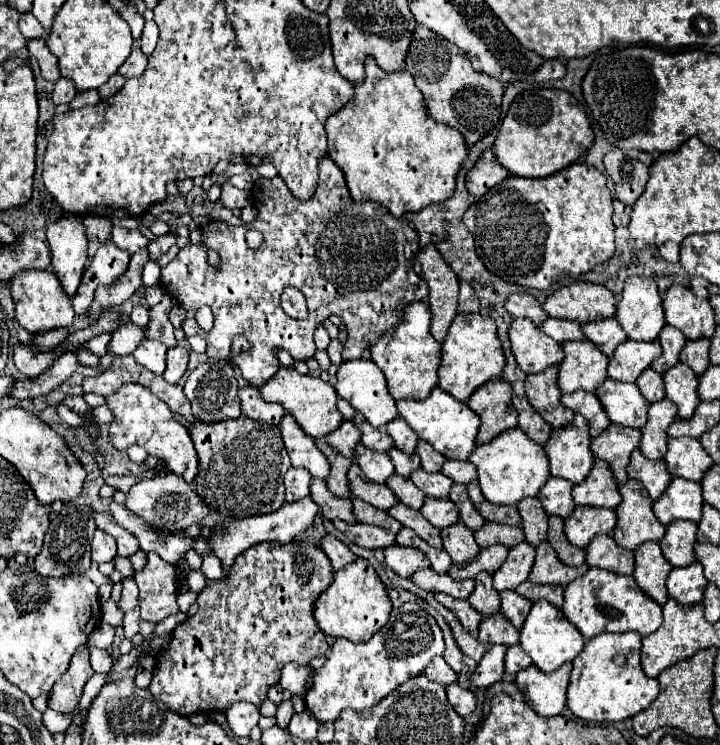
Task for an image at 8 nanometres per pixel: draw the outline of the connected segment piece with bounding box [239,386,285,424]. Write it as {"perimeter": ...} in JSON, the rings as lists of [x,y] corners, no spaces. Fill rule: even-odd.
{"perimeter":[[[243,386],[239,388],[239,400],[241,400],[241,412],[245,418],[253,418],[267,424],[279,424],[285,410],[279,404],[263,402],[257,388]]]}

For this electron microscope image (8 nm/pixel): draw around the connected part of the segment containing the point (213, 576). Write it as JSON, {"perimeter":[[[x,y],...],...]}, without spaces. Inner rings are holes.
{"perimeter":[[[209,552],[203,556],[203,566],[201,566],[201,572],[207,576],[207,580],[221,580],[223,578],[223,568],[221,568],[221,562]]]}

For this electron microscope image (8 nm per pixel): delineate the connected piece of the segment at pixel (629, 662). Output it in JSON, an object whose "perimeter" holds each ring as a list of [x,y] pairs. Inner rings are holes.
{"perimeter":[[[603,632],[591,638],[573,660],[567,688],[567,708],[585,722],[621,722],[645,710],[657,698],[659,682],[643,674],[639,652],[641,636],[635,632]]]}

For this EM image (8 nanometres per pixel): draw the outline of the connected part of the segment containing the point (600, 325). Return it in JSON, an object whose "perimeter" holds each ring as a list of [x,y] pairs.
{"perimeter":[[[615,318],[583,324],[581,330],[583,330],[585,338],[589,342],[593,342],[605,356],[611,356],[613,350],[617,348],[617,344],[621,344],[621,342],[627,340],[623,328],[615,322]]]}

